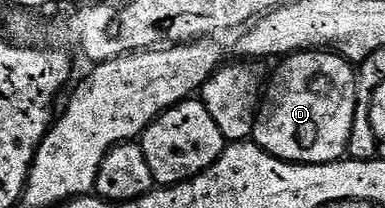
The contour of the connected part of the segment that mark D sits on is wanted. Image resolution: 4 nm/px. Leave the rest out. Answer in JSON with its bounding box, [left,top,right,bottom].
[251,51,359,165]

